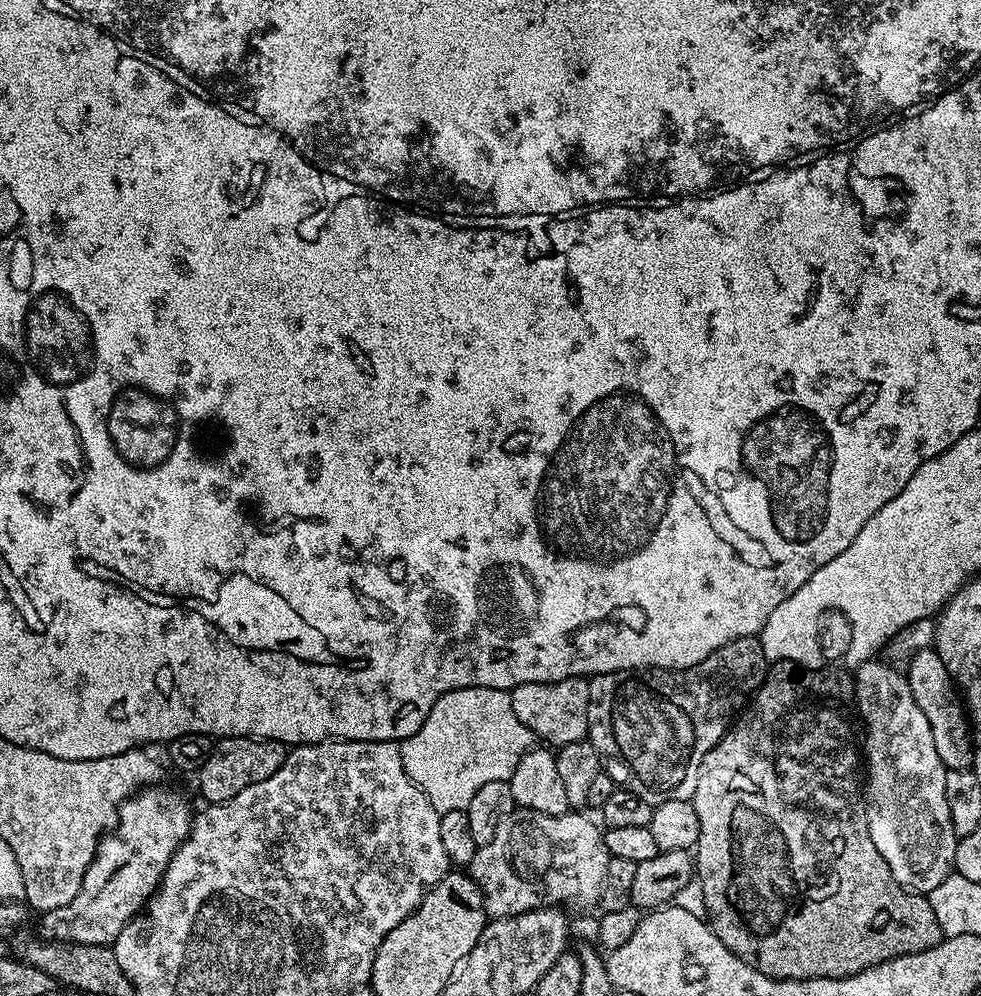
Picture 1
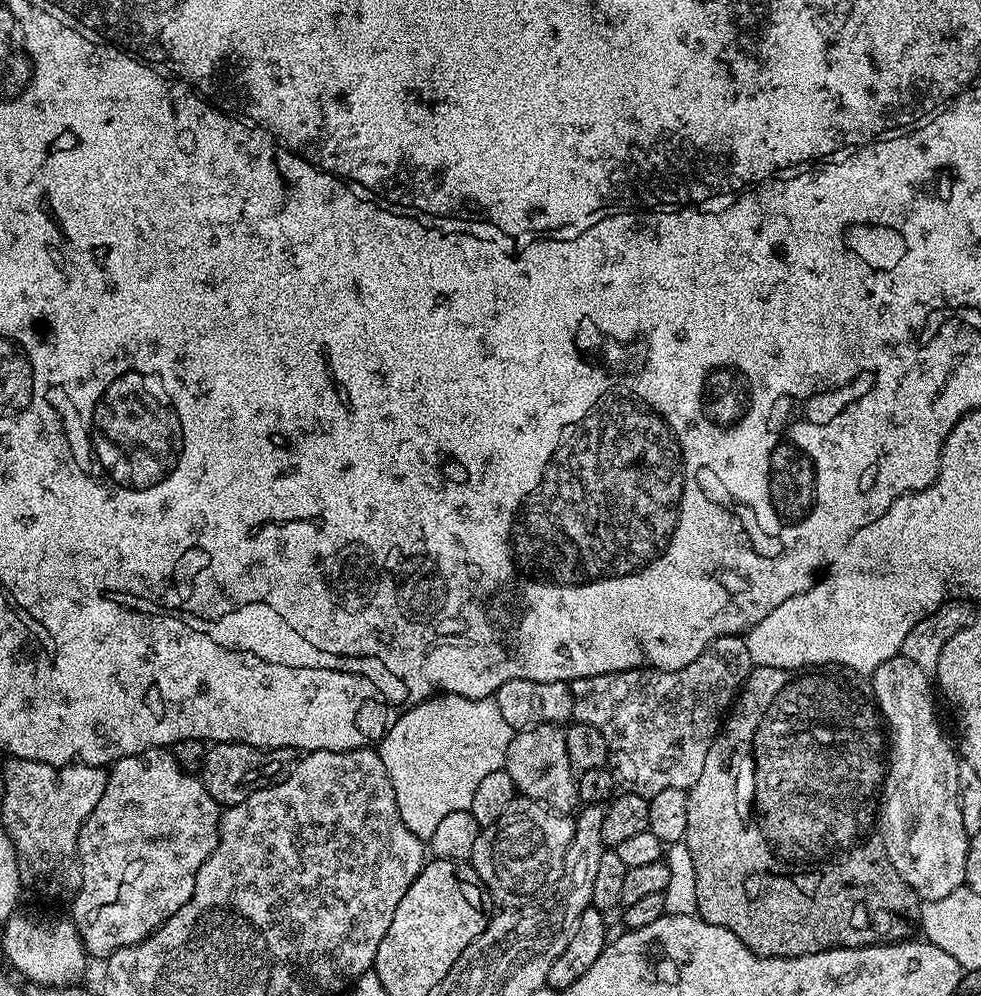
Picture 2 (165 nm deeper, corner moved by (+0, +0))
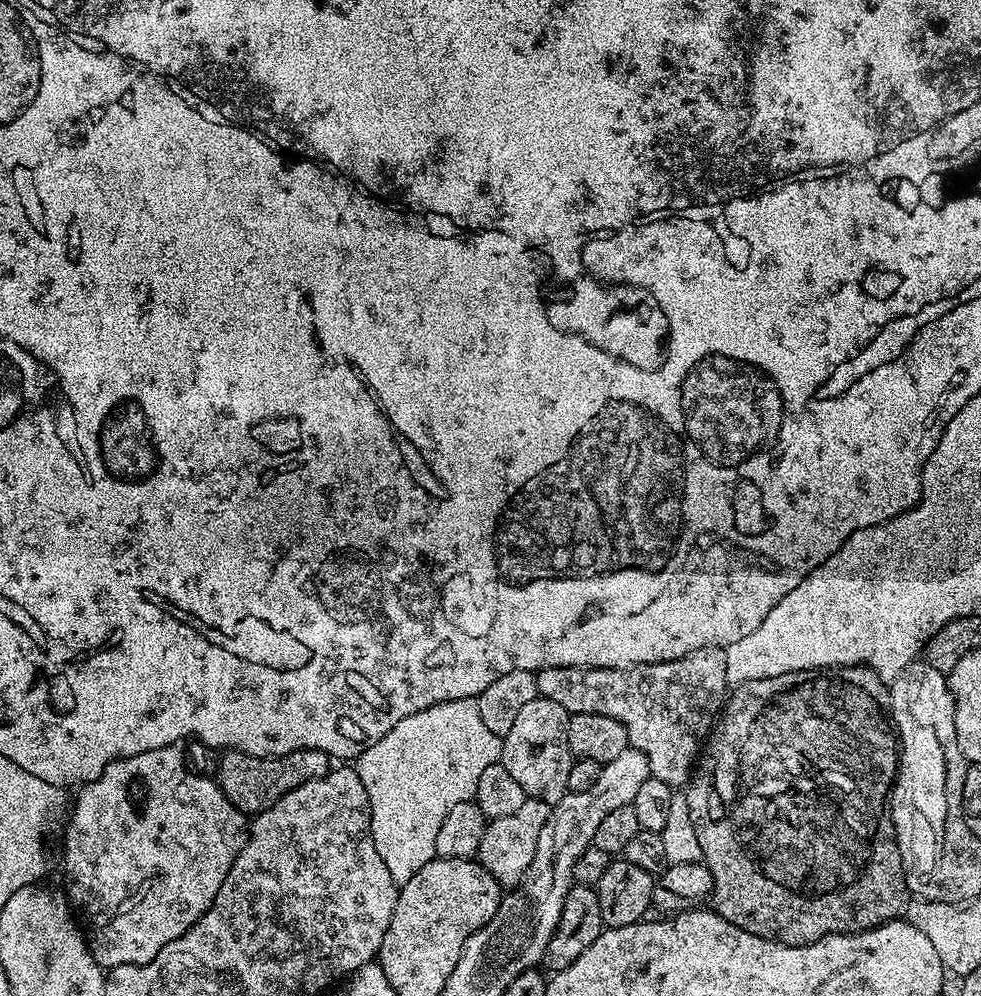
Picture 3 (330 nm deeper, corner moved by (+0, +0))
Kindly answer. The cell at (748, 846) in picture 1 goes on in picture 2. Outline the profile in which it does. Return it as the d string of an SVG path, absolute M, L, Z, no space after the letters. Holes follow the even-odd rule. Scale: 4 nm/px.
M839 666L831 670L797 670L794 668L762 668L753 667L744 687L740 689L726 719L710 750L706 754L706 763L702 766L702 775L692 788L687 789L688 805L686 806L686 834L682 841L690 850L690 858L694 858L694 878L698 882L698 906L696 907L700 919L710 922L714 926L722 926L730 930L742 943L758 956L809 956L815 952L824 952L827 948L866 948L873 944L895 944L908 942L917 935L920 926L920 905L922 903L916 891L905 882L894 870L890 858L884 849L884 843L878 836L878 786L883 785L886 771L886 732L882 727L882 717L872 699L869 689L859 675L853 674L849 669Z

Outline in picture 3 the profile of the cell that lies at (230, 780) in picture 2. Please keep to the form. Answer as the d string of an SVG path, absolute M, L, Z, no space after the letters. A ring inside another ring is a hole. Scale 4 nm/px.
M228 750L223 753L220 765L214 771L214 779L222 794L234 802L234 806L245 814L255 814L274 806L278 798L290 794L302 782L322 778L330 771L330 758L322 750L294 750L285 756L255 756L245 752Z

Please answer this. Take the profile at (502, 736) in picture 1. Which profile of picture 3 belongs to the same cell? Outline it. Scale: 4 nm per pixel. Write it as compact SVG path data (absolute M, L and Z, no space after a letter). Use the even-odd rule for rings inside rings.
M475 699L451 700L418 710L418 714L410 714L410 718L402 718L394 730L378 738L374 746L356 757L354 767L368 795L368 809L372 815L372 841L396 885L410 882L426 862L437 859L436 843L442 821L458 802L475 797L482 770L500 759L501 743L501 736L482 722Z

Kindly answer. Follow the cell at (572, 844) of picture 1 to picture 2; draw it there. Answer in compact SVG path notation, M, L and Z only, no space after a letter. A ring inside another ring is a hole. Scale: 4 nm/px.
M517 798L510 806L506 806L506 814L502 814L498 822L480 829L478 842L474 842L474 854L470 863L478 878L488 887L488 893L492 895L493 901L500 903L501 900L504 903L501 905L516 910L527 905L524 904L527 900L542 895L544 884L561 883L568 862L568 848L575 833L576 825L571 815L553 812L536 800Z

